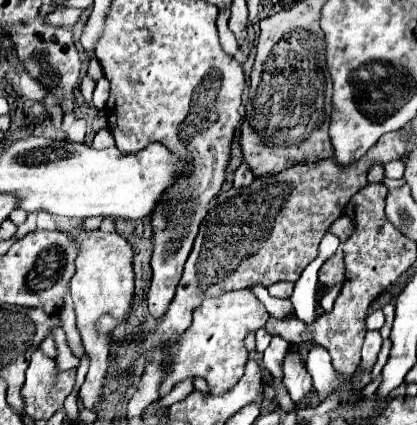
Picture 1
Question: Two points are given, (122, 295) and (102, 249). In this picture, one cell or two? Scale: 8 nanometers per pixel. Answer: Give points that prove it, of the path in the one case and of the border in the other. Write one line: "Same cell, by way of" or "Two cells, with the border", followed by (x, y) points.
Same cell, by way of (120, 293)

